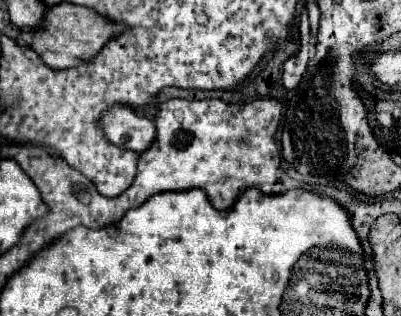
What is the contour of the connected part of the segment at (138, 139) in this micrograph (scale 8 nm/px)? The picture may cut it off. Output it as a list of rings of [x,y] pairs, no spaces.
[[[113,108],[111,112],[107,112],[101,124],[105,128],[105,136],[109,136],[113,144],[137,152],[149,150],[157,136],[155,124],[129,108]]]

